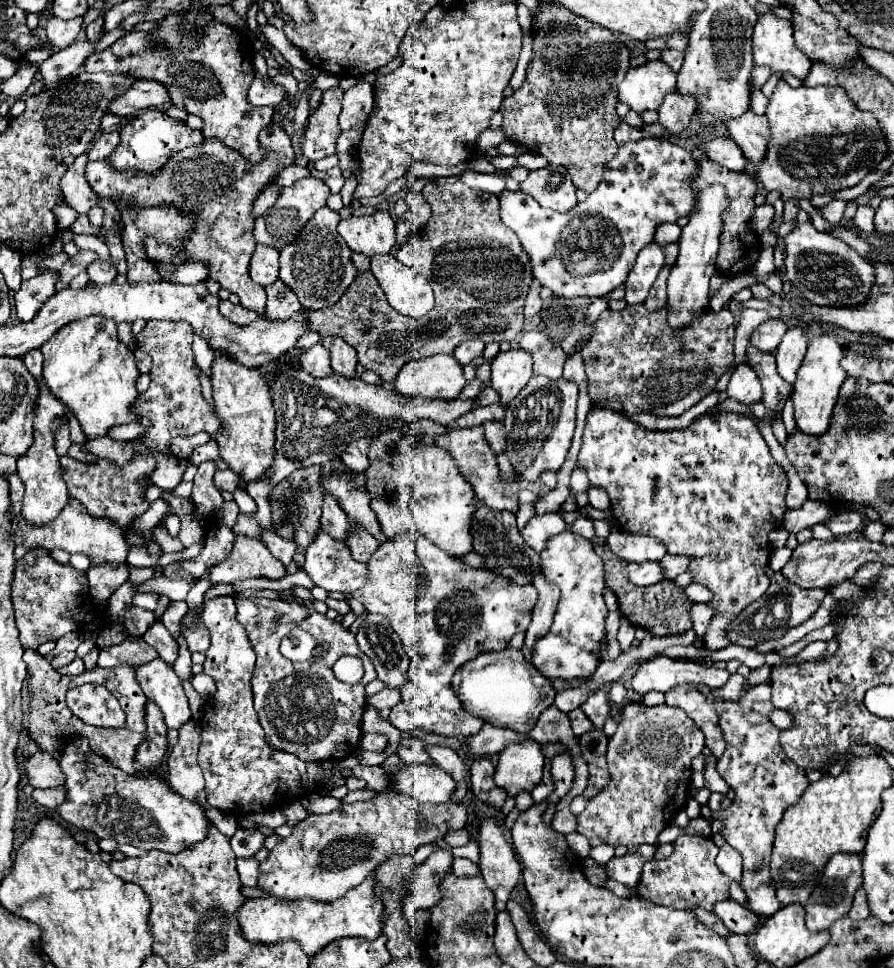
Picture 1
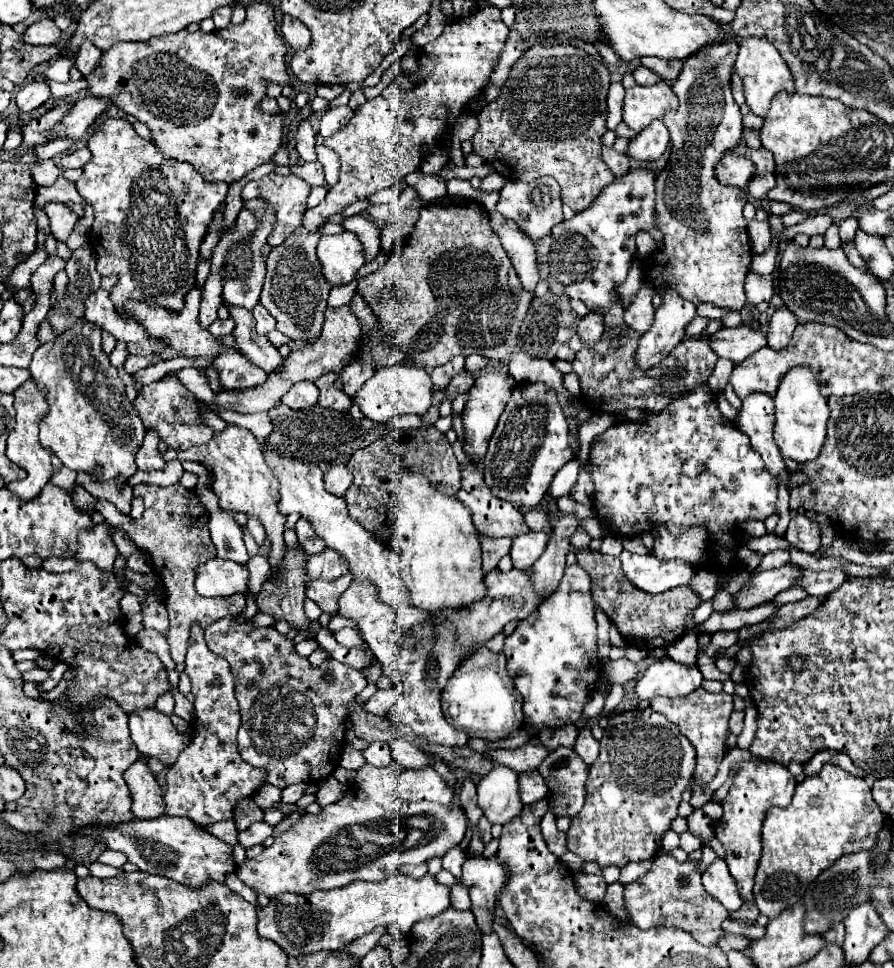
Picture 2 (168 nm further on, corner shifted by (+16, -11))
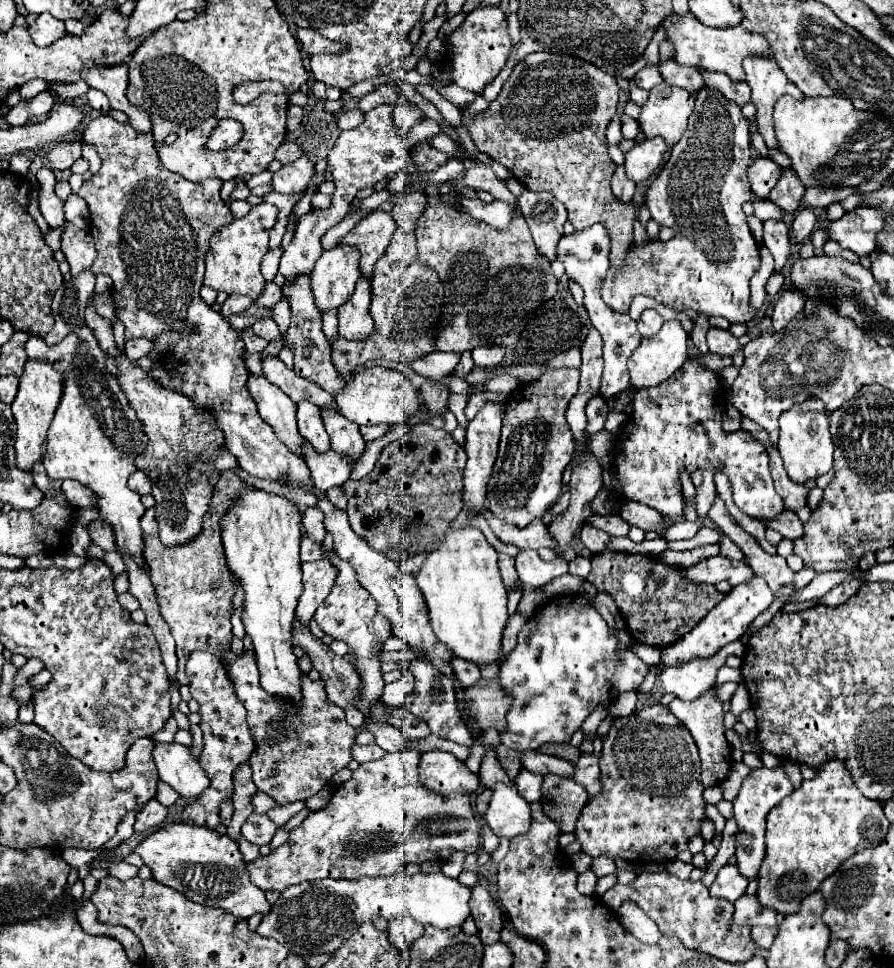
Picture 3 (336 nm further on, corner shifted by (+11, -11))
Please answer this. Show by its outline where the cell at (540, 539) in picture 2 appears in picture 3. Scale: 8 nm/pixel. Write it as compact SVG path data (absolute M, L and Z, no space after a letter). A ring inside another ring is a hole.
M521 550L515 558L515 566L525 590L537 590L567 572L567 566L549 566L543 562L537 550Z

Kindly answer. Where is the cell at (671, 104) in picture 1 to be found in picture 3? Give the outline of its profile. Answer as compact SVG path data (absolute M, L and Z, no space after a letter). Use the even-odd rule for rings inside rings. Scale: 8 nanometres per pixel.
M653 138L637 144L633 150L625 154L627 178L633 180L635 184L645 182L659 168L665 150L667 150L667 144L661 138Z

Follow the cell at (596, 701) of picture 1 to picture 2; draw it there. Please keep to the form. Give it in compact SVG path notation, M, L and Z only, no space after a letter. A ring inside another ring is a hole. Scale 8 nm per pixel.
M580 728L580 734L578 734L578 740L574 744L574 750L576 754L580 754L580 758L590 766L596 756L598 756L598 740L592 736L592 732L588 728Z

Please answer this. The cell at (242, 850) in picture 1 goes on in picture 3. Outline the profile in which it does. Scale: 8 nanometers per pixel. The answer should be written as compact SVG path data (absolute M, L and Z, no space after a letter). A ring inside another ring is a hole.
M251 814L241 826L241 836L257 846L269 844L275 832L277 832L277 826L263 814Z

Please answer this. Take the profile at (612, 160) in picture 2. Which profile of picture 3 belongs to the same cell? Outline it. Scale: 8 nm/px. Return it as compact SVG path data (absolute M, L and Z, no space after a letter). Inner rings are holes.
M619 166L613 174L613 180L611 180L611 186L613 186L613 194L619 202L623 204L629 204L631 198L633 198L633 192L635 192L635 184L629 182L629 178L625 176L625 168Z

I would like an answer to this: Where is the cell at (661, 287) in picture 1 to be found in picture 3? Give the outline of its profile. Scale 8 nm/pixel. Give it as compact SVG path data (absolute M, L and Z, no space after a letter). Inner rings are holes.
M645 310L645 312L641 314L641 318L639 318L637 324L639 324L641 336L649 338L649 336L653 336L653 334L659 332L659 328L661 328L661 324L663 324L663 318L659 316L657 310Z

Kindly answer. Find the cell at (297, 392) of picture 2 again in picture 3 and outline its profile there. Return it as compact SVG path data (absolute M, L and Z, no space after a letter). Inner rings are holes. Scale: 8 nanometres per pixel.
M297 404L297 424L299 434L313 446L315 452L321 454L329 450L329 434L323 428L323 420L315 404Z

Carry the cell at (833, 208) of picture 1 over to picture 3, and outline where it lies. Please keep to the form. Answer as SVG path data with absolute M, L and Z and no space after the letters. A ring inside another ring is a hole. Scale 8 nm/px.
M783 221L763 222L763 240L775 258L775 270L781 270L790 255L791 240L788 232L789 229Z

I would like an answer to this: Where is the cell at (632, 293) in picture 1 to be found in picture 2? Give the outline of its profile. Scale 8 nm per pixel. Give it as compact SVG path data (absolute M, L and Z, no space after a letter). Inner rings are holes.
M590 312L578 322L578 334L586 344L596 344L604 332L604 318L600 314Z

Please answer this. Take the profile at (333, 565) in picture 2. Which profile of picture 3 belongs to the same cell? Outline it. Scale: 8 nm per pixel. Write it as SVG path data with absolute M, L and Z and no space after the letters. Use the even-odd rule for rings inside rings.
M319 560L319 562L305 562L303 568L303 596L299 598L299 606L295 610L295 618L307 626L309 620L313 618L313 612L317 606L325 600L327 592L333 588L337 570L329 560Z

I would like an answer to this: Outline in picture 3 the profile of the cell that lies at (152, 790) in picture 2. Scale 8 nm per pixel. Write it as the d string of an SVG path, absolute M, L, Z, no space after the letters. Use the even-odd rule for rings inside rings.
M157 798L149 800L143 810L137 814L135 820L135 832L147 832L151 828L157 828L159 824L163 824L163 820L167 818L167 808L163 804L157 802Z

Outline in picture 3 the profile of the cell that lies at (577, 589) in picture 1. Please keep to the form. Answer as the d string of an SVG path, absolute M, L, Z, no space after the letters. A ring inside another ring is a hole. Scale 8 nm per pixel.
M583 594L549 600L529 618L517 646L501 664L499 684L513 698L501 744L521 752L537 750L545 742L567 744L599 704L609 706L623 692L637 692L649 670L649 664L619 642Z

